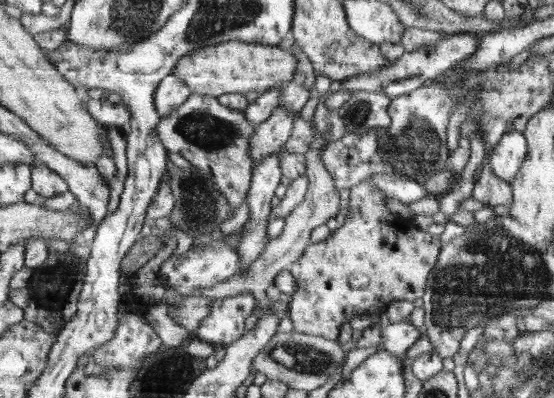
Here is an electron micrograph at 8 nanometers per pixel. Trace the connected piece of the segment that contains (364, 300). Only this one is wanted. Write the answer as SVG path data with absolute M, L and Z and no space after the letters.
M363 180L354 185L349 195L349 216L343 227L330 232L327 238L312 243L289 269L298 285L290 301L290 317L294 332L322 336L337 340L339 329L355 315L380 316L391 301L416 301L426 294L427 282L438 265L442 250L441 237L433 235L409 235L407 221L387 209L389 199L373 180Z

